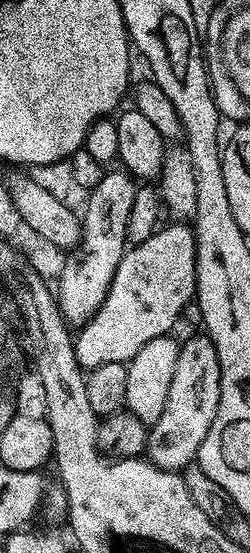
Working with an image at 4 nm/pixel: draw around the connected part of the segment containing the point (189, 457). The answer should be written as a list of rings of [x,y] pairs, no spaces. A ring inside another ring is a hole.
[[[193,335],[186,343],[182,342],[180,348],[179,361],[175,361],[175,377],[171,377],[171,389],[167,389],[167,405],[163,405],[159,421],[149,427],[149,440],[144,450],[150,463],[178,473],[196,460],[203,437],[207,437],[207,429],[211,429],[211,421],[215,421],[221,392],[219,357],[208,335]]]

